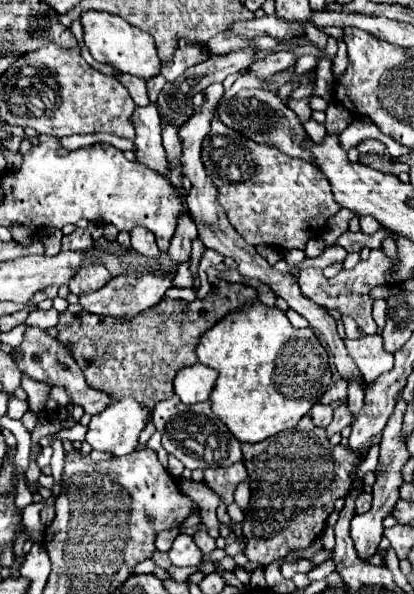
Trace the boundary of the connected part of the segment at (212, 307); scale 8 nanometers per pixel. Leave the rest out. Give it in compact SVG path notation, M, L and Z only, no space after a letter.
M214 266L206 270L206 276L212 284L212 292L206 298L196 298L192 302L164 298L160 304L156 304L156 308L140 312L140 316L132 318L132 322L96 316L84 312L78 304L70 304L66 312L60 314L56 338L72 352L72 358L82 368L92 388L106 392L112 400L134 398L138 404L144 404L152 410L160 400L174 396L172 382L176 370L194 366L198 362L196 346L202 334L222 320L226 312L258 300L258 292L254 288L226 282Z

